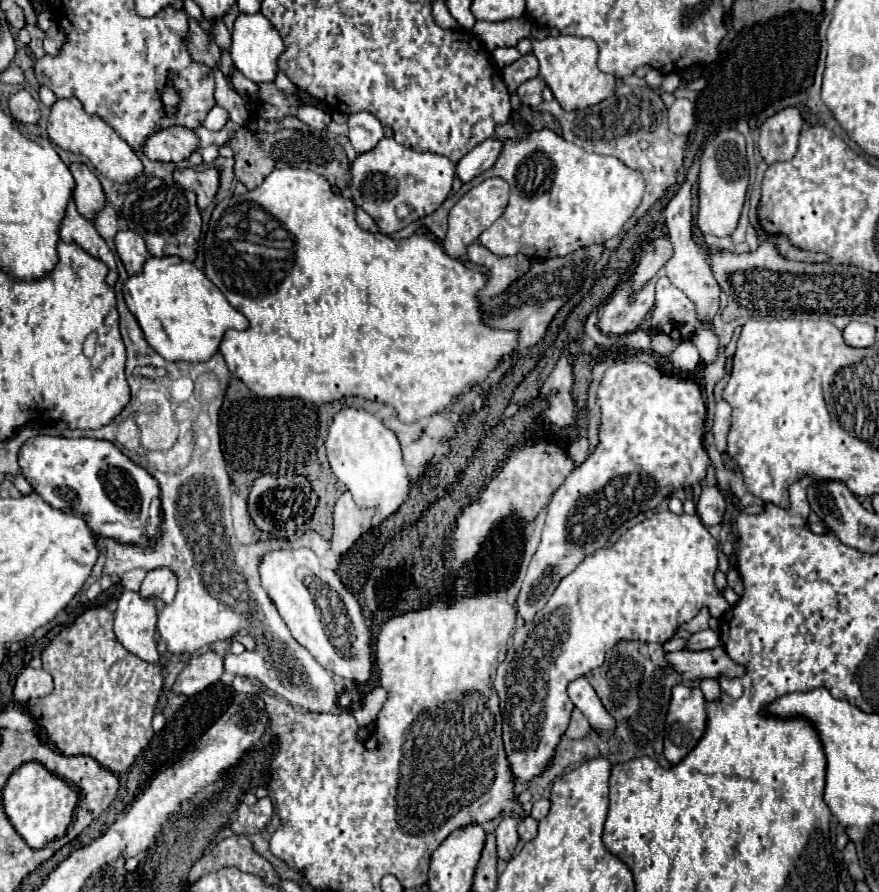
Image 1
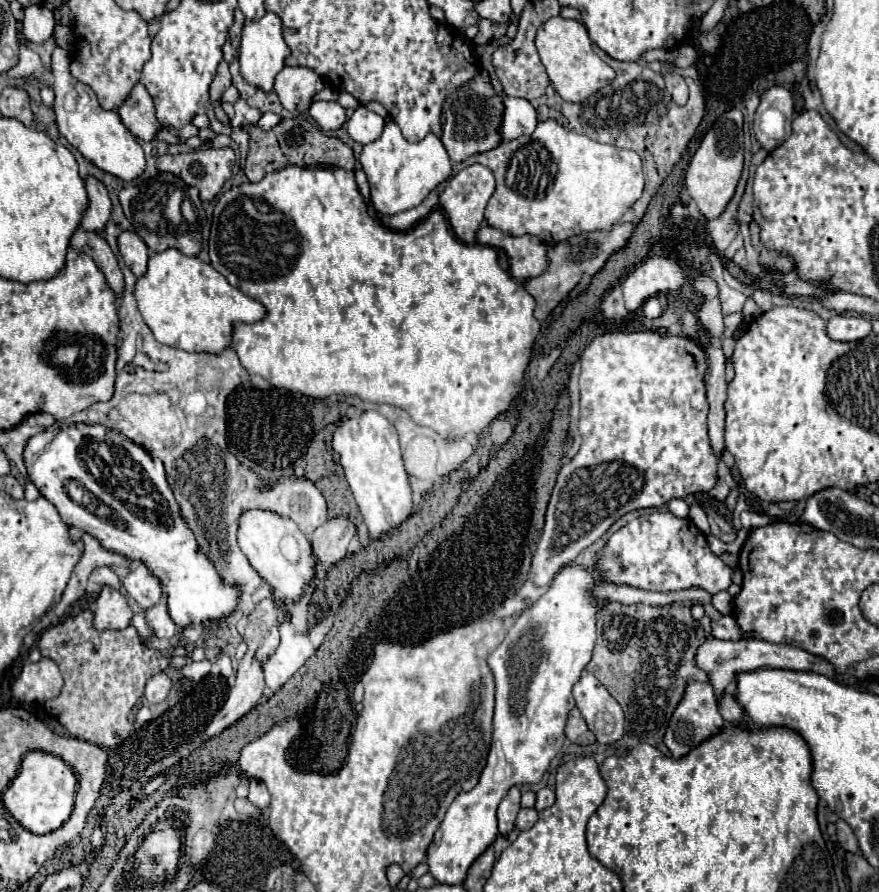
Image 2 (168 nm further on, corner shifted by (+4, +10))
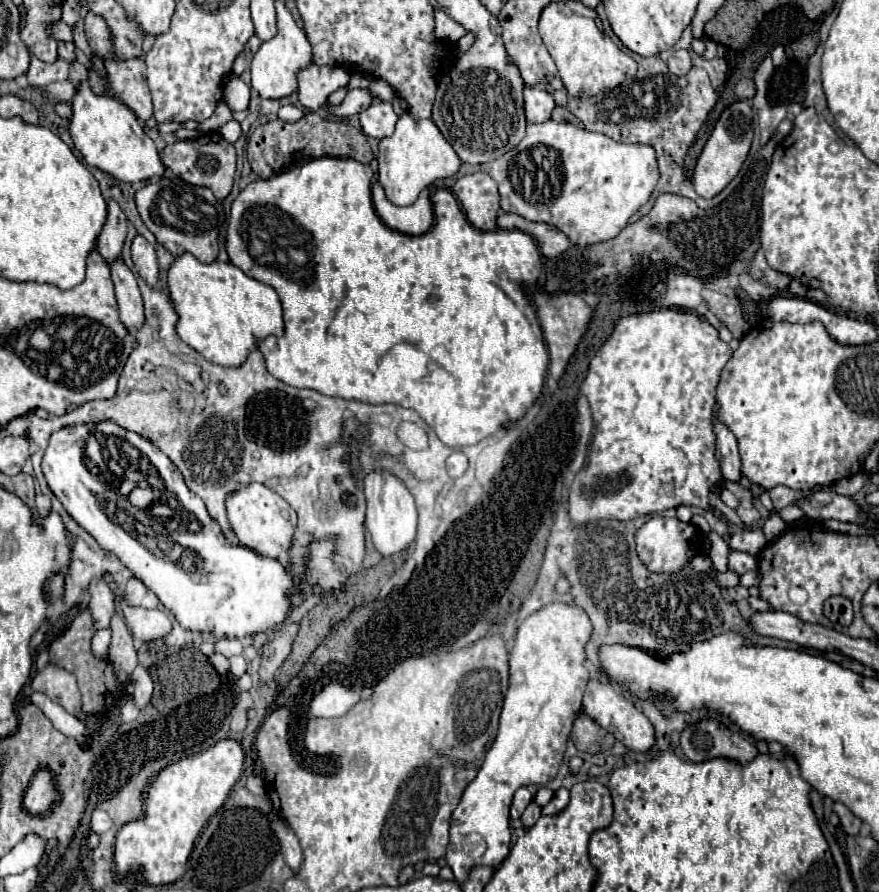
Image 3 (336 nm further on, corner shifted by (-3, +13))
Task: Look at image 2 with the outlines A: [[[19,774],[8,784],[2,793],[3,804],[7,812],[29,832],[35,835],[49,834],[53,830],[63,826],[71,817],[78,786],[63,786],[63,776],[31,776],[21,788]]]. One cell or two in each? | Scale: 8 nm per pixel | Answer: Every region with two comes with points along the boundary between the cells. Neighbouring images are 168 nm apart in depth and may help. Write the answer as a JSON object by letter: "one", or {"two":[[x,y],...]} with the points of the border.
{"A":"one"}

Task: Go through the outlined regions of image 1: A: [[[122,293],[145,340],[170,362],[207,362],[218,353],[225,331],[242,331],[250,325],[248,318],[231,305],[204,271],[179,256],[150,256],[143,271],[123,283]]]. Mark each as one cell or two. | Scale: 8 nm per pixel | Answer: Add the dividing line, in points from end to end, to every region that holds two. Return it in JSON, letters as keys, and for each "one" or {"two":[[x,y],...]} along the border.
{"A":"one"}

